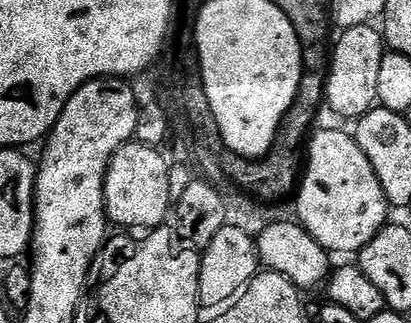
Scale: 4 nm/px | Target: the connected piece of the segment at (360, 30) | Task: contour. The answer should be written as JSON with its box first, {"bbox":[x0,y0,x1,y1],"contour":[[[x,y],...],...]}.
{"bbox":[326,24,386,119],"contour":[[[371,24],[350,27],[339,34],[337,41],[335,38],[328,66],[326,105],[340,117],[359,119],[377,108],[378,71],[382,68],[386,46],[381,30],[374,28]]]}

